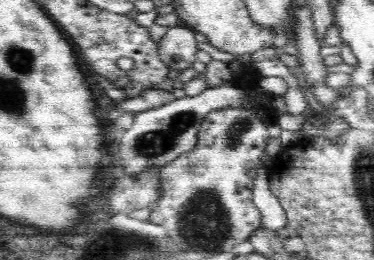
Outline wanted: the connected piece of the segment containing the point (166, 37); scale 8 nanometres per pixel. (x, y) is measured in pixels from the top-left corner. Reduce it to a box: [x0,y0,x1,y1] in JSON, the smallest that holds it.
[158,22,200,73]

